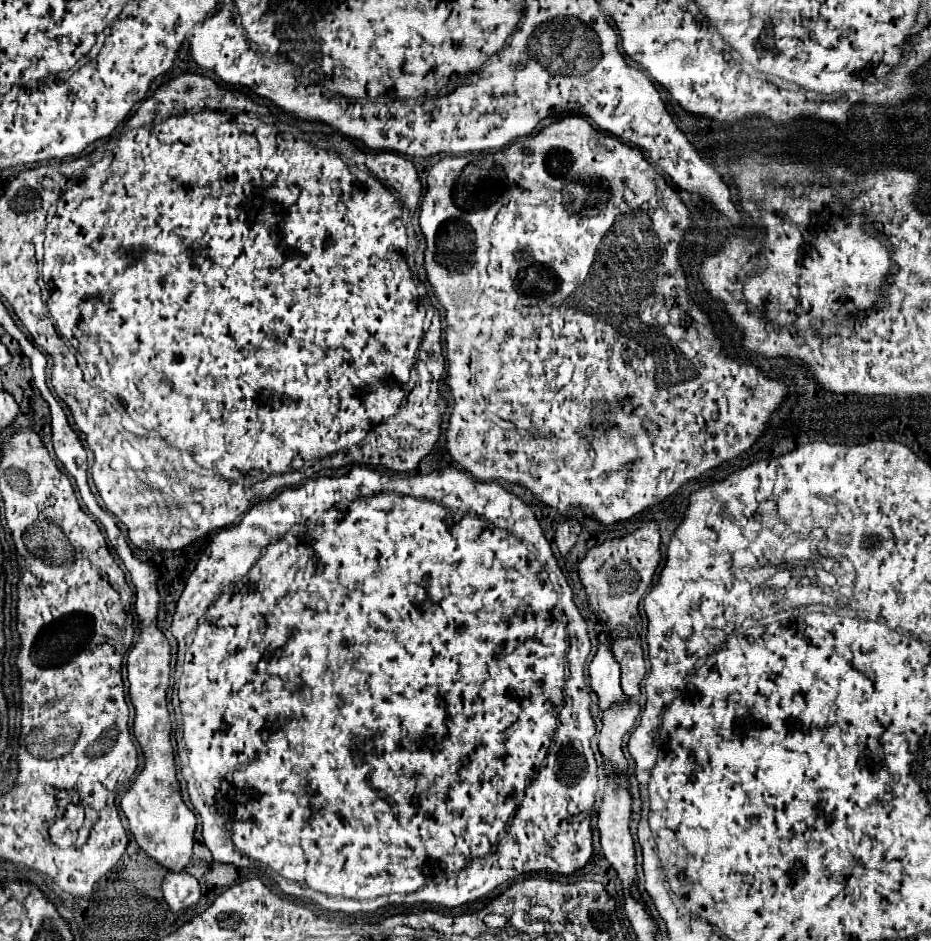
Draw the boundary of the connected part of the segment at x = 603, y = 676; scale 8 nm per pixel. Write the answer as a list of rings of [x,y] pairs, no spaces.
[[[604,643],[598,645],[598,651],[588,671],[590,671],[590,687],[598,695],[598,705],[602,711],[614,701],[624,697],[620,689],[620,665],[614,659],[610,645],[604,645]]]

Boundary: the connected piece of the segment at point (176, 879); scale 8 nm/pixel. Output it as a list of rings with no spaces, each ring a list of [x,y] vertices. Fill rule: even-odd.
[[[168,871],[162,881],[162,891],[172,911],[190,907],[200,899],[200,883],[186,871]]]

